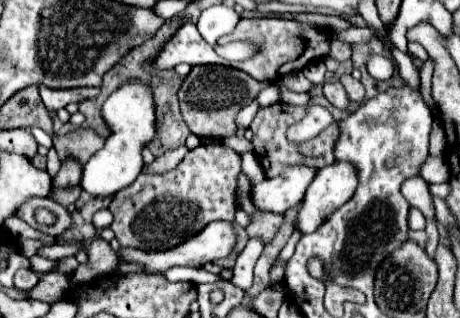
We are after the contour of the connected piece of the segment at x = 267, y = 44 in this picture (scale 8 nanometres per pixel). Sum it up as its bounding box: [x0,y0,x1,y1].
[218,18,330,82]

